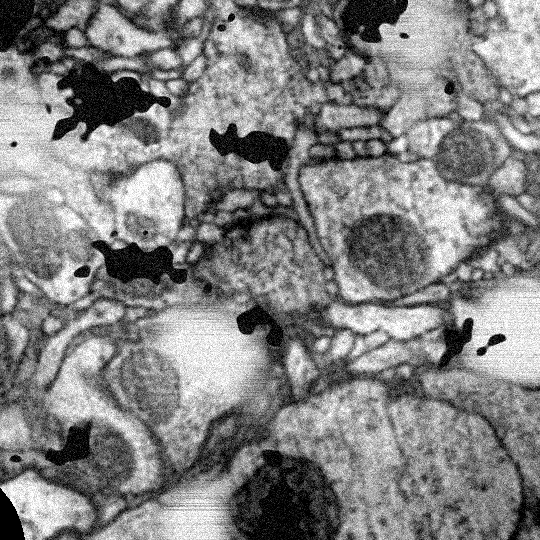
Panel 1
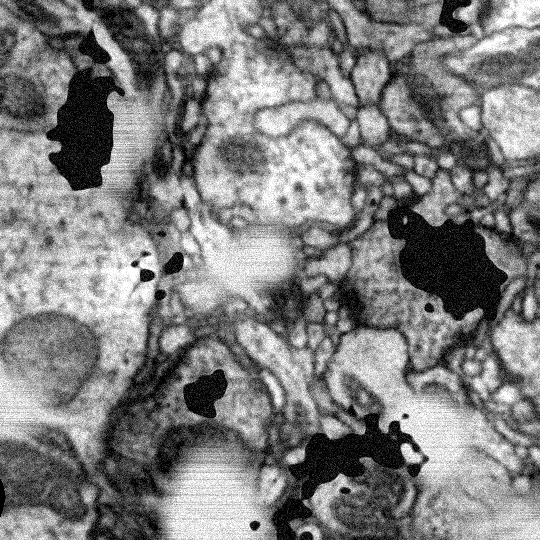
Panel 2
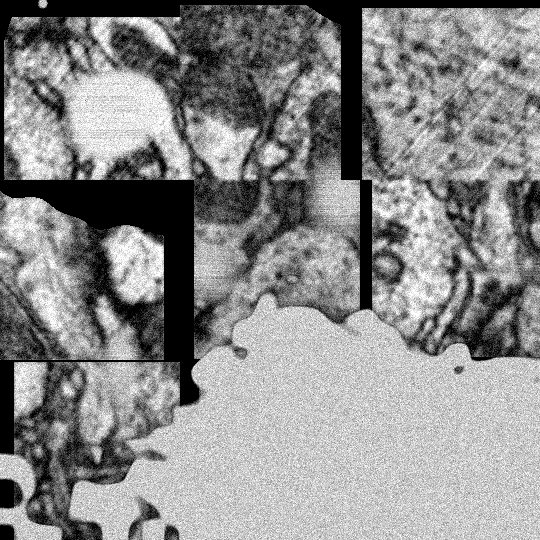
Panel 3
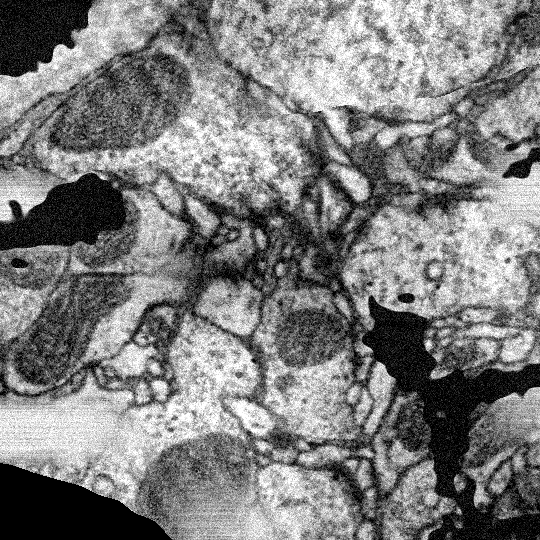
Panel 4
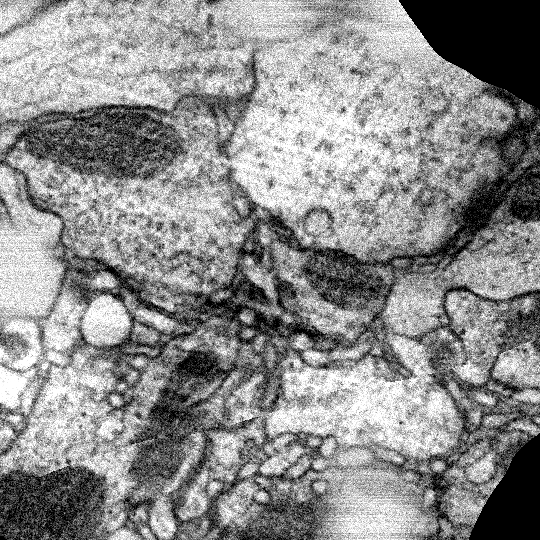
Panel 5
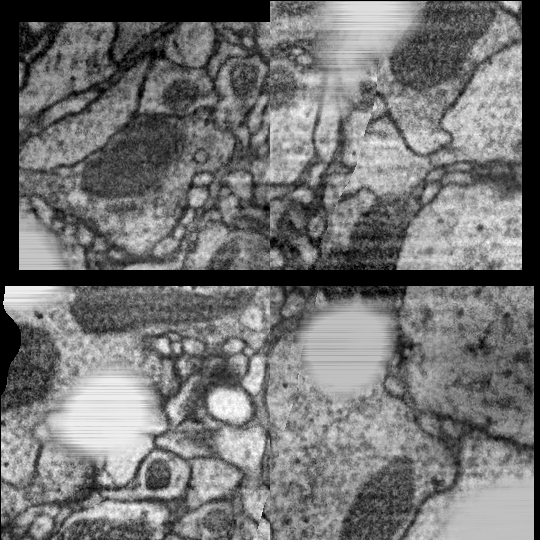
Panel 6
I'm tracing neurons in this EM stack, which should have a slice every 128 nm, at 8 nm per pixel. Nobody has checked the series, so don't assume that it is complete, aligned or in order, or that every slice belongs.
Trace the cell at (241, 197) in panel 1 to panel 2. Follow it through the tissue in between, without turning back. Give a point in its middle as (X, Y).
(334, 264)

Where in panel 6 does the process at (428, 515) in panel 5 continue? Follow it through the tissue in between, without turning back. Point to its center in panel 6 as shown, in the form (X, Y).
(226, 50)

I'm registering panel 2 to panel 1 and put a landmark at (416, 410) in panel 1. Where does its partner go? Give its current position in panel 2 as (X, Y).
(99, 208)

